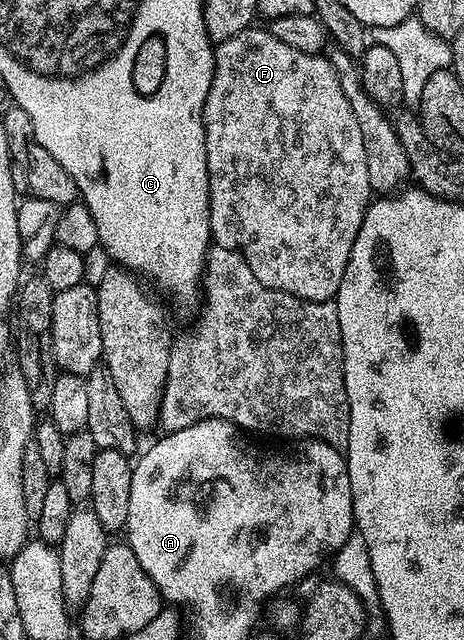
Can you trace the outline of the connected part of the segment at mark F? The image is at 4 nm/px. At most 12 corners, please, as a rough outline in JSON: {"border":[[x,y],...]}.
{"border":[[258,25],[214,47],[210,234],[340,289],[372,202],[340,77]]}

